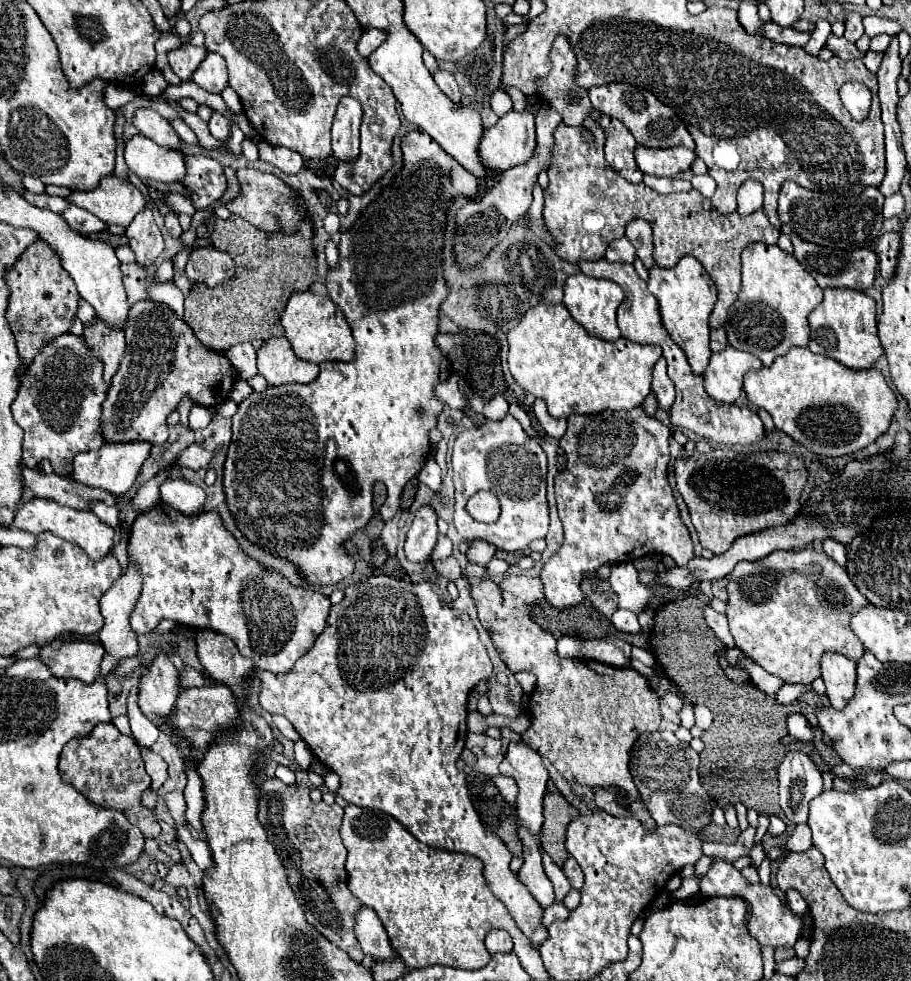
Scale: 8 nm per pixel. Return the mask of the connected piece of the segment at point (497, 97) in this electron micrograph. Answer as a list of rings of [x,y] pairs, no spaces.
[[[497,91],[497,93],[493,93],[493,97],[491,97],[491,109],[501,117],[501,115],[505,115],[505,113],[509,113],[511,111],[511,99],[509,99],[509,95],[505,93],[505,91]]]

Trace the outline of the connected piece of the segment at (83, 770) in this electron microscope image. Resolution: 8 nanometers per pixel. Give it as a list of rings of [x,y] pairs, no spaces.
[[[101,723],[85,739],[67,743],[67,747],[61,751],[59,773],[65,783],[73,785],[95,805],[121,811],[145,837],[159,837],[161,827],[155,821],[153,811],[141,805],[141,795],[149,789],[151,777],[145,771],[139,747],[133,737],[121,735],[113,723]]]

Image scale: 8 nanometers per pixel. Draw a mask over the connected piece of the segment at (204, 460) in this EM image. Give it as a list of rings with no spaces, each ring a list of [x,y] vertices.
[[[191,443],[191,445],[181,453],[177,465],[189,467],[189,469],[203,469],[203,467],[207,467],[209,461],[211,461],[209,451],[205,451],[205,449],[199,447],[197,443]]]

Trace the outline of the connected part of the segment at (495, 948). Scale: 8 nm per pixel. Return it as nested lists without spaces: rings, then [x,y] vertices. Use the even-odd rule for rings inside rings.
[[[493,929],[487,933],[487,939],[485,939],[485,945],[487,945],[487,951],[493,955],[493,953],[511,953],[513,951],[513,939],[507,931],[503,929]]]

